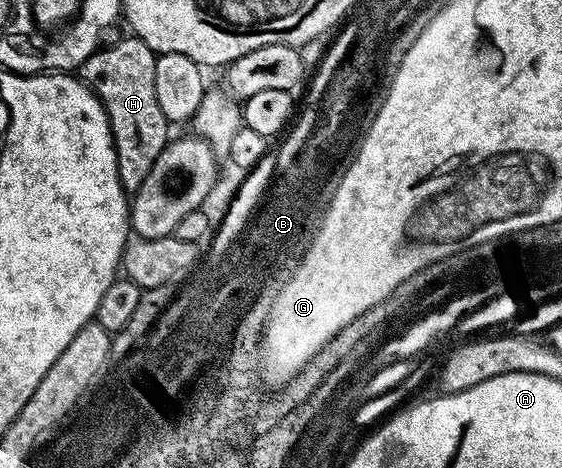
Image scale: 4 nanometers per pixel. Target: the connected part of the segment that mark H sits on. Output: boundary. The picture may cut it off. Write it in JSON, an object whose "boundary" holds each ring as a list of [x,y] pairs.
{"boundary":[[[127,36],[113,45],[105,44],[89,55],[81,63],[78,76],[106,111],[112,128],[112,142],[116,148],[118,179],[125,193],[134,195],[138,187],[146,183],[150,167],[154,167],[158,155],[162,155],[164,146],[168,144],[170,123],[166,115],[162,115],[158,95],[154,92],[154,67],[158,54],[146,47],[140,37]]]}

